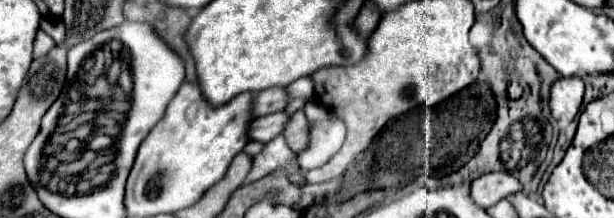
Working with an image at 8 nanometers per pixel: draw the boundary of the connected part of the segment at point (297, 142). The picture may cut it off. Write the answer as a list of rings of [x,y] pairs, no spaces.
[[[302,110],[294,112],[294,116],[292,116],[292,120],[286,124],[286,128],[288,128],[288,130],[284,130],[284,136],[286,136],[292,152],[298,154],[298,152],[306,150],[306,148],[308,148],[308,140],[310,140],[310,138],[308,138],[310,126],[308,126],[308,120],[302,118]]]

